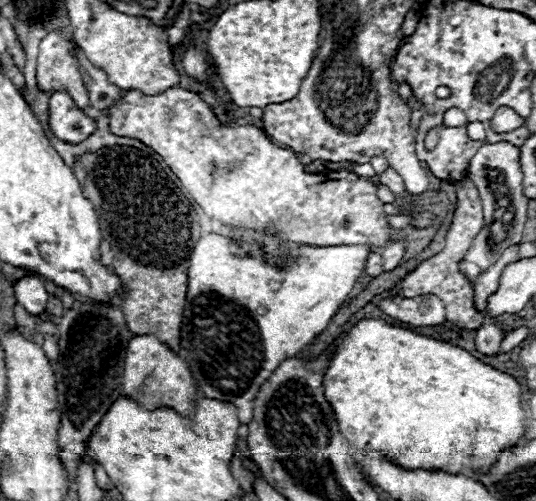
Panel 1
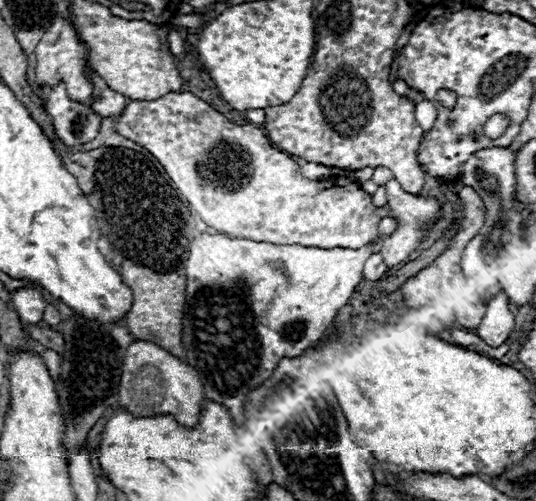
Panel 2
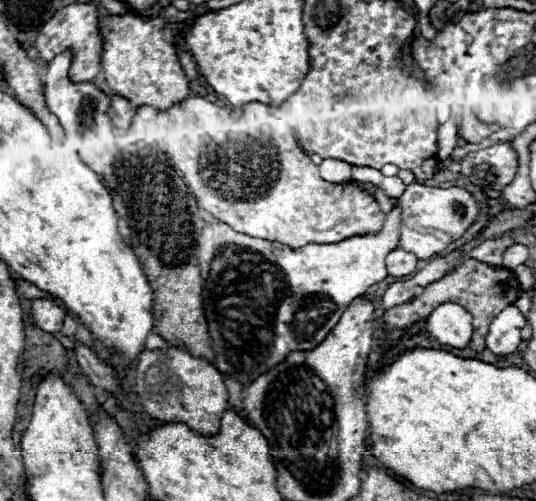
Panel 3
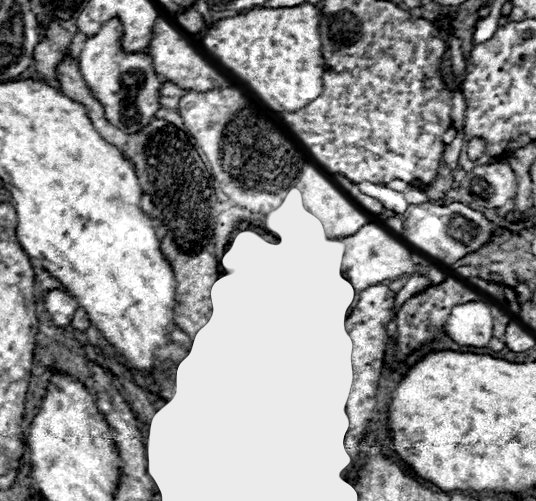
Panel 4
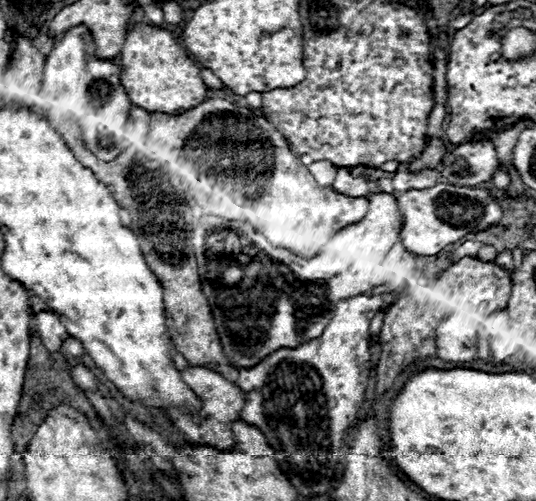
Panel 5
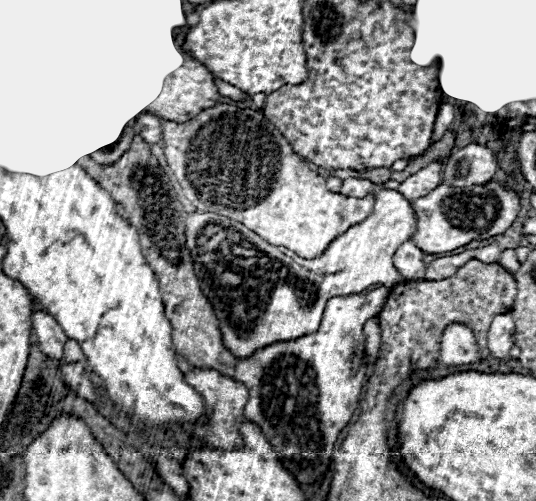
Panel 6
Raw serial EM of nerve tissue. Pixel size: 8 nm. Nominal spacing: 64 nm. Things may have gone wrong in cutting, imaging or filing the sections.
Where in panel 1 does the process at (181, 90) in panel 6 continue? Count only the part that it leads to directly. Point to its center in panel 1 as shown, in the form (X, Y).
(133, 53)

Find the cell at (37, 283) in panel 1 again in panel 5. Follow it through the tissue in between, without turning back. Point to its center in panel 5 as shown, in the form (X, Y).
(53, 332)

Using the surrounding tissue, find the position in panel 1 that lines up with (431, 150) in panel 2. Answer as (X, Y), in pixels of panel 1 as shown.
(435, 147)

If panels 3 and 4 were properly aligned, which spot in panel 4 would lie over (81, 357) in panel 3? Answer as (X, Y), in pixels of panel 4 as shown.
(89, 344)

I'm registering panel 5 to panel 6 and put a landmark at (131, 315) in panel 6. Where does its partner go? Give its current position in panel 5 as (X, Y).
(136, 317)

